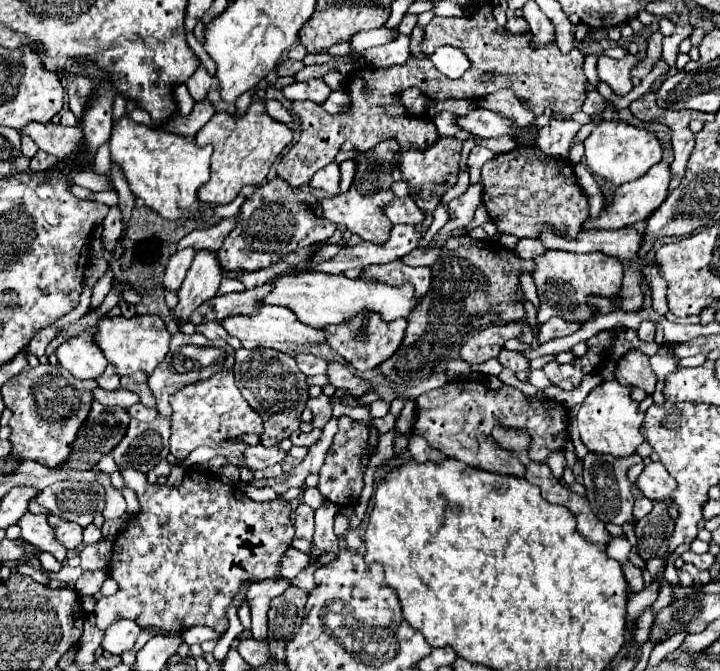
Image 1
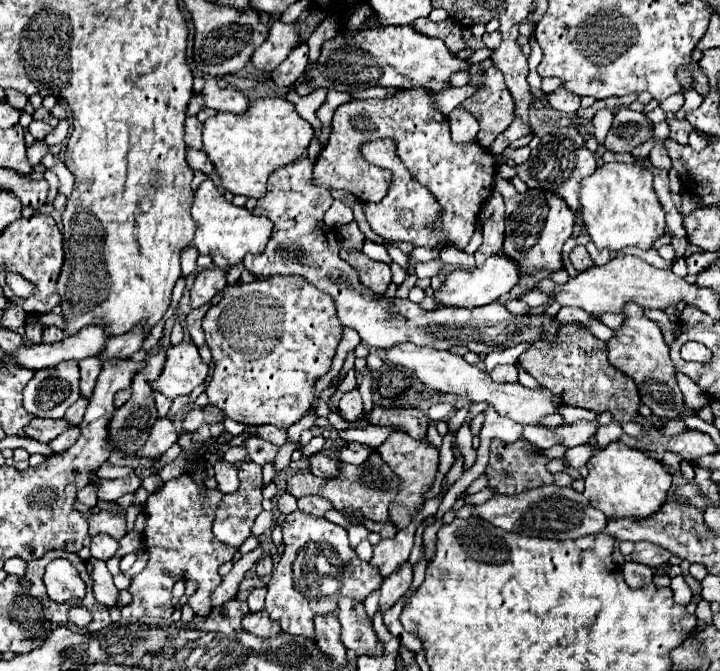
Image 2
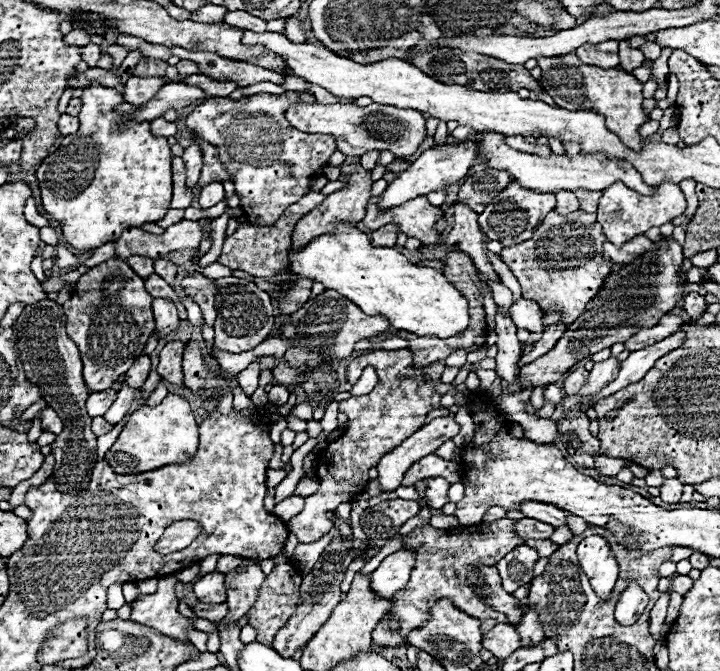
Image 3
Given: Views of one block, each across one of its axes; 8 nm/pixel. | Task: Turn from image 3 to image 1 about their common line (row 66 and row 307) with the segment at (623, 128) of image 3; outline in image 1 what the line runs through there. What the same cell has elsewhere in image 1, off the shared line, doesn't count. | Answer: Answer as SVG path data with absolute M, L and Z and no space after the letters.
M548 250L544 256L536 260L534 282L540 296L540 312L538 320L546 322L554 316L564 318L568 322L584 324L596 314L596 306L588 300L590 296L604 296L612 302L618 302L620 286L622 286L622 262L618 258L592 252L592 254L568 254L560 250Z

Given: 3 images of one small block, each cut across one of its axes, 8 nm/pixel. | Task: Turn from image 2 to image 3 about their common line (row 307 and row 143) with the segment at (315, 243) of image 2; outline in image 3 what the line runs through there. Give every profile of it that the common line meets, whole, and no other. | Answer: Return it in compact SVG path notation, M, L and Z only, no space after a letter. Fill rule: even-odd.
M296 102L286 112L288 122L302 132L318 132L332 134L336 138L336 146L346 156L362 156L368 150L390 150L396 158L408 158L416 152L416 148L426 138L424 118L416 110L402 110L384 104L356 106L354 102L342 104L318 104L318 102ZM496 132L472 134L472 138L476 138L480 144L478 148L480 148L482 160L490 162L492 168L508 170L516 182L520 182L524 188L532 188L534 192L558 192L558 190L578 190L578 188L586 188L586 190L594 192L594 190L608 188L608 184L612 184L616 180L622 180L624 184L628 184L628 188L632 188L640 194L650 194L654 190L652 186L644 184L642 176L626 160L610 160L604 156L580 156L580 154L572 160L566 160L566 156L542 158L536 154L528 154L528 152L510 148L508 144L504 144L504 136L496 134Z

